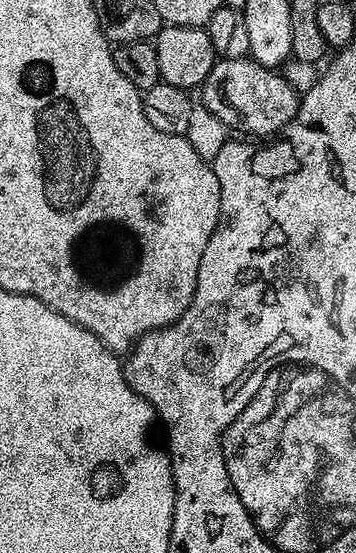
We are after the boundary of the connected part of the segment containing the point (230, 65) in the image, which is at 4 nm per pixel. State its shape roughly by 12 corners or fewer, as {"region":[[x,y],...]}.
{"region":[[250,56],[216,60],[201,105],[228,130],[282,134],[301,94]]}

